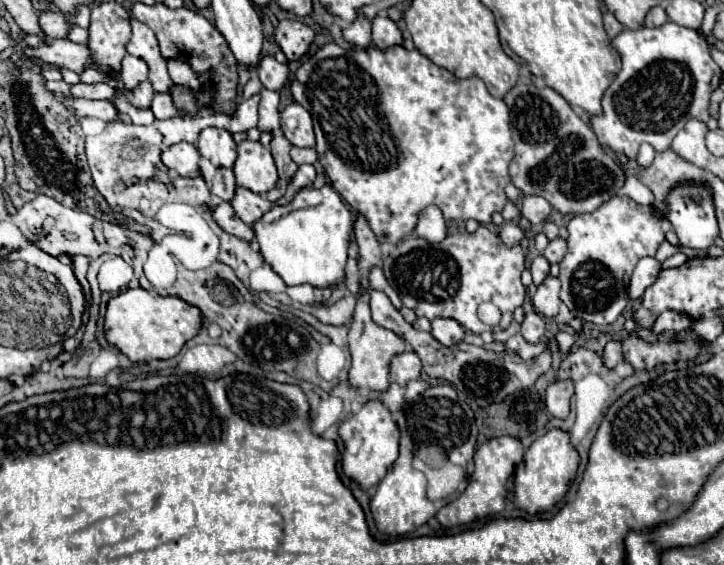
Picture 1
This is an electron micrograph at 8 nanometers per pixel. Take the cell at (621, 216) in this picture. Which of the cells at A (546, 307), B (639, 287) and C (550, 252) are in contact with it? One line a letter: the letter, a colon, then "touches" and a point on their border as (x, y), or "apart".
A: touches (559, 289)
B: touches (633, 271)
C: touches (565, 251)

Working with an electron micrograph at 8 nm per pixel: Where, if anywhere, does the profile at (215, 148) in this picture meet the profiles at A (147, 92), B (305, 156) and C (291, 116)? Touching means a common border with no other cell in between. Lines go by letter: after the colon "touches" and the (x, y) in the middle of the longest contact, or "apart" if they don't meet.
A: apart
B: apart
C: apart

